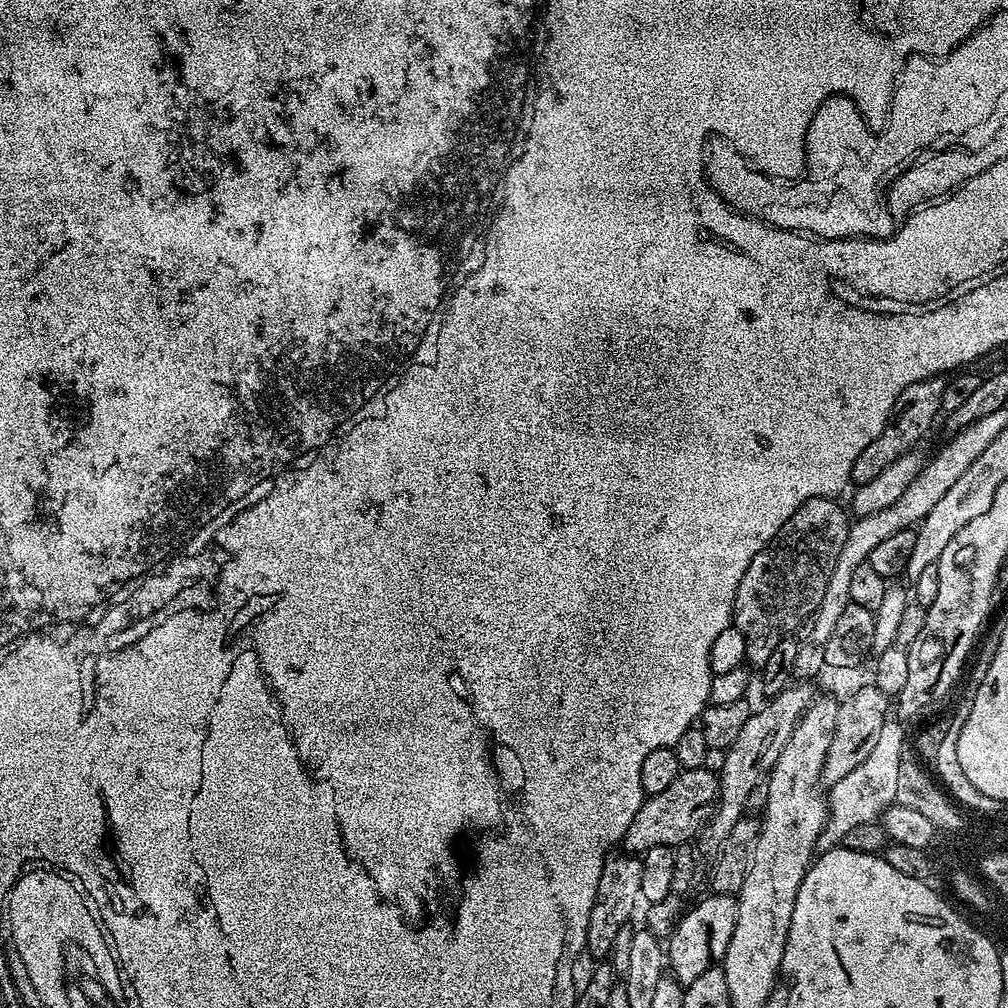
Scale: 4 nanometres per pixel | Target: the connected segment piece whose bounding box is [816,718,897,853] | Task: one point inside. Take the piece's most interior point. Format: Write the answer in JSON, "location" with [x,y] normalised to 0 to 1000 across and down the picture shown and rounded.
{"location":[854,791]}

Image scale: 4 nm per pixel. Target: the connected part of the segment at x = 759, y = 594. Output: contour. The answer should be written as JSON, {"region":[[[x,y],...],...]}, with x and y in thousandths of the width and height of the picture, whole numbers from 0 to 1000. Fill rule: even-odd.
{"region":[[[809,492],[788,506],[765,541],[754,547],[748,558],[744,558],[744,565],[736,569],[730,590],[728,621],[738,627],[740,656],[747,664],[758,664],[772,637],[789,628],[799,615],[807,614],[813,605],[843,521],[842,514],[837,513],[829,499],[820,492]]]}

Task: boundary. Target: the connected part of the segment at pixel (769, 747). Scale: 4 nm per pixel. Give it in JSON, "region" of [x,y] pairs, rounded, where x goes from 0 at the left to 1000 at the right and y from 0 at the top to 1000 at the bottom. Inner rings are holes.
{"region":[[[796,675],[777,684],[774,688],[765,691],[761,700],[745,705],[738,721],[732,727],[730,734],[719,743],[717,760],[713,764],[714,793],[707,803],[706,811],[702,813],[692,827],[695,839],[708,847],[713,844],[716,835],[724,827],[729,816],[737,813],[741,805],[741,798],[745,784],[754,778],[759,770],[765,766],[776,748],[780,736],[787,730],[788,720],[795,712],[795,708],[806,698],[810,691],[810,685],[805,682],[803,676]]]}

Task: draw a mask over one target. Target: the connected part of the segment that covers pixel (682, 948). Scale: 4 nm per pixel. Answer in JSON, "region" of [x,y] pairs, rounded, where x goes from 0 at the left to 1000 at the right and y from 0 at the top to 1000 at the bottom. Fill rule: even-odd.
{"region":[[[702,887],[699,893],[684,900],[676,909],[674,917],[667,922],[667,928],[661,933],[661,956],[665,961],[666,971],[682,978],[700,966],[711,954],[717,953],[720,938],[724,938],[724,927],[728,927],[728,919],[732,915],[732,899],[730,889],[711,889]]]}

